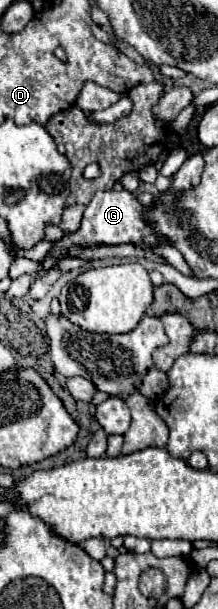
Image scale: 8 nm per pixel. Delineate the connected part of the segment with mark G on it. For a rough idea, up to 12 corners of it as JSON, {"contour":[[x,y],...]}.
{"contour":[[129,191],[95,193],[81,227],[43,259],[71,245],[163,245]]}

